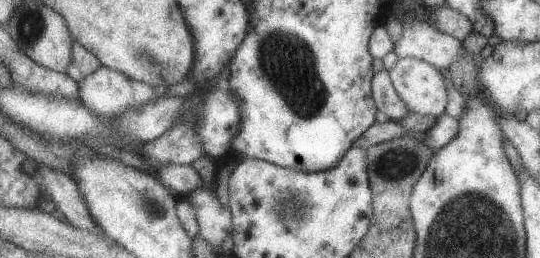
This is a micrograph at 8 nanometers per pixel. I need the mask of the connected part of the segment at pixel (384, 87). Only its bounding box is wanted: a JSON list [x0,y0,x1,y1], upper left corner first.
[371,70,412,121]

